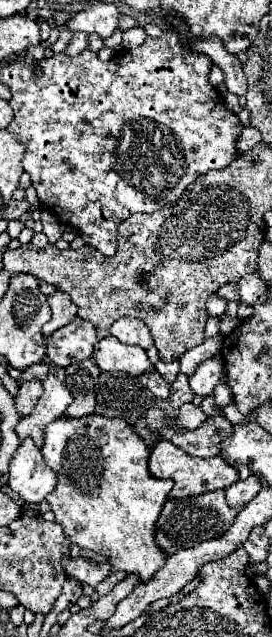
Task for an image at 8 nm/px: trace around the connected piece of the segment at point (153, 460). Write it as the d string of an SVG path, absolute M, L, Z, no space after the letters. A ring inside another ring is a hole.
M161 440L155 444L155 448L151 450L149 456L149 472L155 478L171 478L175 482L173 490L171 490L171 498L187 498L187 496L199 496L205 494L209 490L219 490L219 488L229 488L231 484L235 484L239 480L239 472L229 466L221 456L215 458L195 458L189 456L187 452L183 452L181 448L177 448L175 444Z

